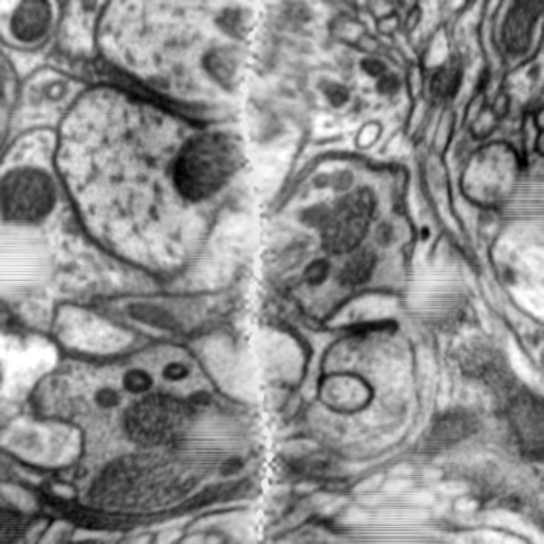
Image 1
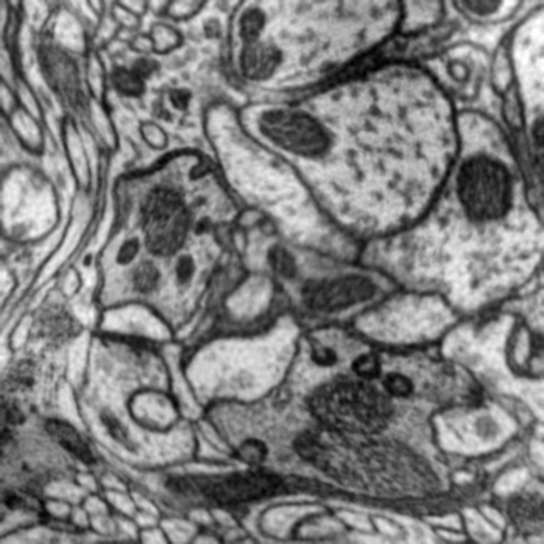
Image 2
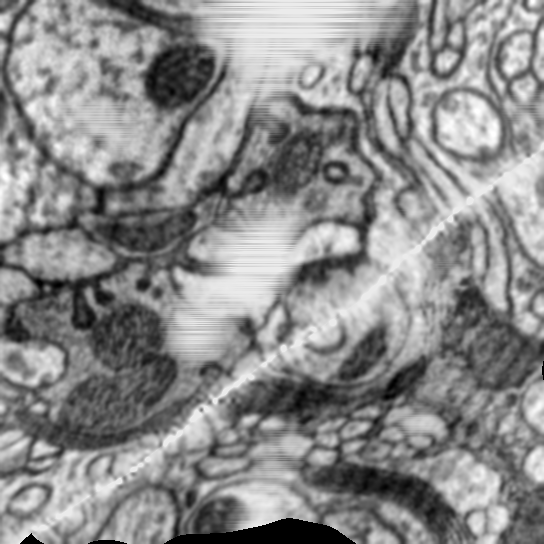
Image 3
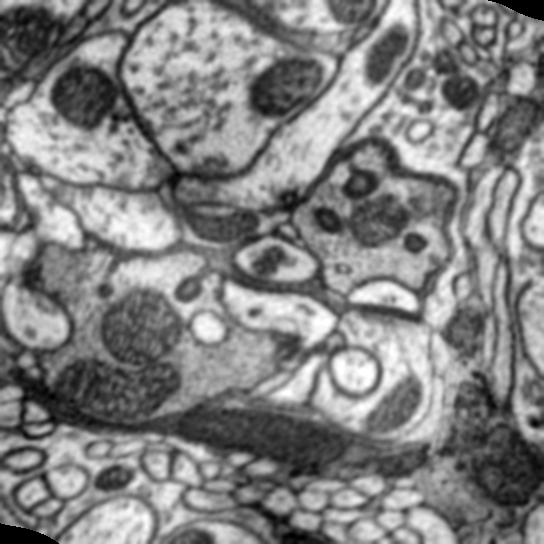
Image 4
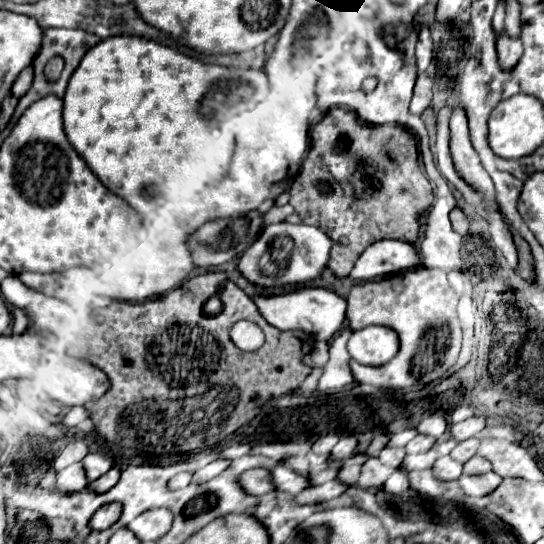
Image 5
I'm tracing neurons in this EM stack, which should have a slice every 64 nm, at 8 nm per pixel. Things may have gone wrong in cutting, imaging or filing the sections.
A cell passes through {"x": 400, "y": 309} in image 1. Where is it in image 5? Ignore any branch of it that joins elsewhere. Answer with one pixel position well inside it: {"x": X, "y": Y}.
{"x": 385, "y": 258}

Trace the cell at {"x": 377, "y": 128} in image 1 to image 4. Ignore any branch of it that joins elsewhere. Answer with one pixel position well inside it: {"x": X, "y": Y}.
{"x": 420, "y": 131}

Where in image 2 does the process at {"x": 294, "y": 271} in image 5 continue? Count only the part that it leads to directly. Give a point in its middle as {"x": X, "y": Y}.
{"x": 250, "y": 300}

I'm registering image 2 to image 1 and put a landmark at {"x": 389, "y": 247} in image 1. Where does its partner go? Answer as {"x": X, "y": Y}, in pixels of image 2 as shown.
{"x": 121, "y": 264}

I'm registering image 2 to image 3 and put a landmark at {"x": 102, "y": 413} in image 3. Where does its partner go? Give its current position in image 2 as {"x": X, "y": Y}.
{"x": 388, "y": 476}

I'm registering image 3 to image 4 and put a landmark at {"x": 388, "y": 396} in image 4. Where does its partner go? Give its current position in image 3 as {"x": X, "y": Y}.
{"x": 358, "y": 340}

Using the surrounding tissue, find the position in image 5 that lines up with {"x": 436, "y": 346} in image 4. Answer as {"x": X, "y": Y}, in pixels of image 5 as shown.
{"x": 454, "y": 286}

